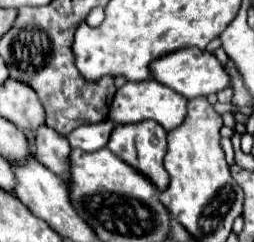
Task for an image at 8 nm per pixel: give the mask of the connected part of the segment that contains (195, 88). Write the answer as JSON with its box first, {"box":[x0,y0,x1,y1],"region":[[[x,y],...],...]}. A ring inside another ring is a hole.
{"box":[150,49,230,99],"region":[[[178,49],[174,53],[168,53],[164,57],[158,57],[156,61],[150,63],[150,77],[156,79],[158,83],[174,89],[176,93],[184,95],[186,99],[194,99],[194,97],[208,97],[210,93],[218,93],[220,89],[230,85],[230,77],[224,71],[224,67],[220,65],[220,61],[210,55],[208,51],[202,49]]]}

